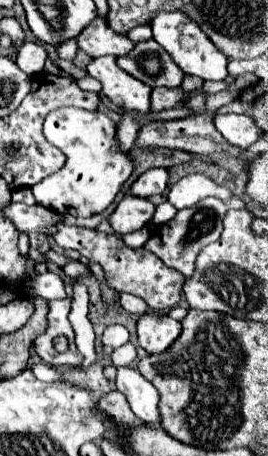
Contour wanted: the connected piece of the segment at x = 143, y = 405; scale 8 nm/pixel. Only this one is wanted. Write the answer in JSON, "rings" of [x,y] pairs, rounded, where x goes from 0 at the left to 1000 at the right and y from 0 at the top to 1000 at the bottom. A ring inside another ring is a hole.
{"rings":[[[444,805],[429,844],[437,857],[466,866],[474,884],[489,888],[489,901],[534,932],[601,936],[601,910],[586,897],[593,862],[549,831],[534,831],[519,814],[489,805]]]}

